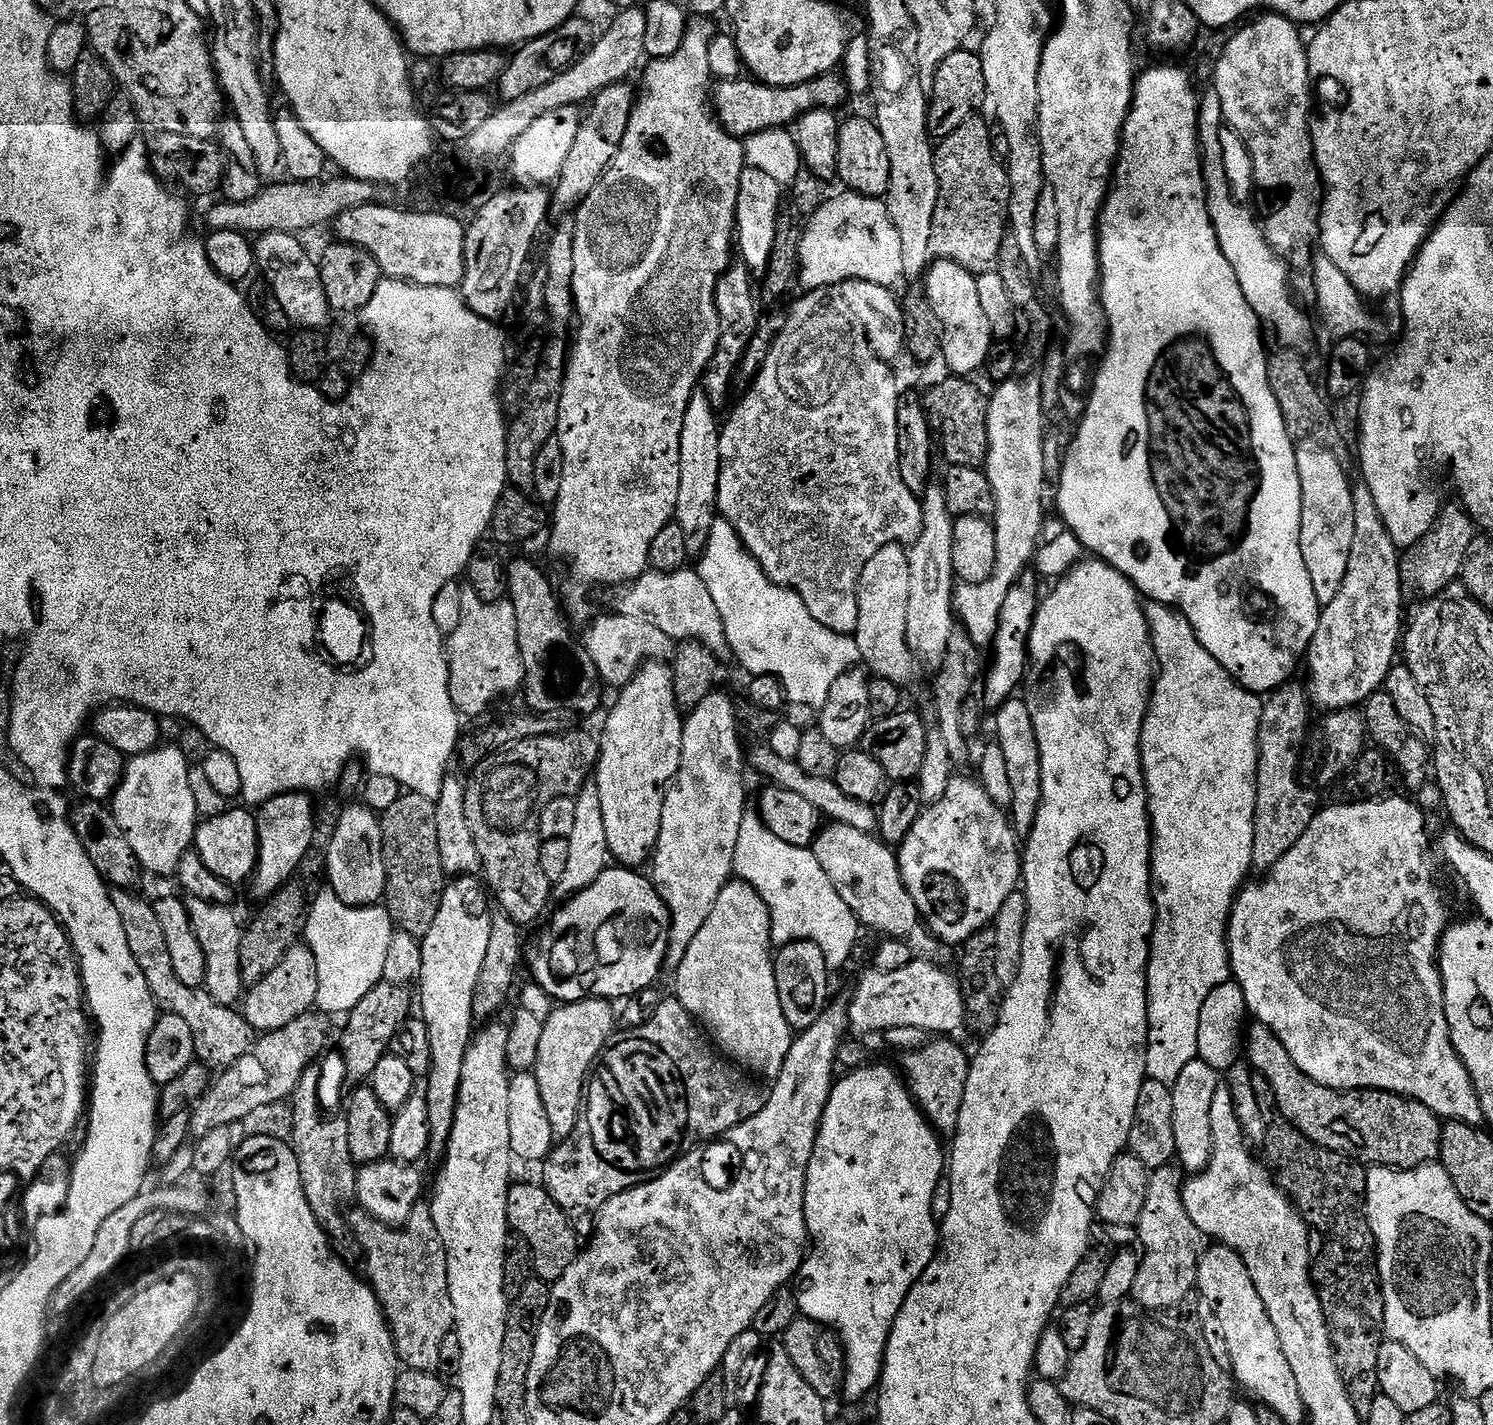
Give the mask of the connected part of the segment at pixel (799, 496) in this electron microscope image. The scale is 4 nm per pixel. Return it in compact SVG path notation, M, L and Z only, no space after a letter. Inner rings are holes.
M813 288L803 293L805 296L793 306L792 309L787 309L784 317L784 325L782 330L776 334L776 341L772 343L772 349L768 351L766 362L762 366L762 370L757 374L756 379L751 381L748 393L741 398L736 404L736 409L732 412L732 417L727 421L723 421L720 429L720 445L722 446L722 470L718 478L718 502L716 507L719 515L726 521L730 522L730 526L734 526L734 530L738 534L738 538L744 543L744 549L754 557L762 566L762 570L774 581L778 586L783 588L792 588L802 598L802 602L806 602L806 610L810 610L810 614L814 614L814 619L822 622L822 626L826 626L826 630L834 630L843 636L851 636L856 631L858 626L858 582L862 578L862 570L866 570L866 562L870 562L870 558L874 558L874 554L878 554L878 550L882 550L882 546L890 546L891 544L903 544L911 546L921 536L922 522L924 515L921 510L921 497L915 496L906 488L902 482L901 471L898 466L898 402L902 393L901 386L896 385L896 376L892 373L893 365L889 361L878 358L878 354L874 354L874 350L870 346L870 342L866 338L866 334L862 330L862 326L856 318L850 315L845 309L843 303L839 299L836 300L831 295L833 294L826 288Z

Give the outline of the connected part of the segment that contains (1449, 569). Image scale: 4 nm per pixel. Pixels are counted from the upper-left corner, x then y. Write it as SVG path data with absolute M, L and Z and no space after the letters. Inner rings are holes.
M1456 502L1445 503L1436 515L1432 529L1417 544L1403 549L1400 558L1401 581L1411 591L1413 588L1414 591L1421 592L1421 597L1437 596L1442 589L1459 581L1466 550L1470 550L1470 542L1474 542L1477 535L1476 521L1464 511L1463 507Z

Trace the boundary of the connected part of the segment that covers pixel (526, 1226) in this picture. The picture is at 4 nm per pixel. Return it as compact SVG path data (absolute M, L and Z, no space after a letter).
M513 1183L508 1189L506 1214L509 1229L515 1235L517 1232L520 1235L517 1237L532 1251L535 1275L551 1286L562 1278L562 1274L566 1274L566 1270L570 1270L570 1266L582 1251L582 1240L572 1229L562 1206L558 1206L558 1202L550 1198L547 1188L536 1184Z

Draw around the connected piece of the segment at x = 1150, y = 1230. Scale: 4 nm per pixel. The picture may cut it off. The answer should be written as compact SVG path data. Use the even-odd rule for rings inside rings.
M1175 1163L1155 1169L1148 1177L1146 1206L1135 1224L1138 1244L1143 1252L1138 1279L1134 1281L1131 1299L1149 1310L1172 1310L1196 1288L1200 1256L1196 1247L1206 1238L1186 1214L1182 1185L1185 1173Z

